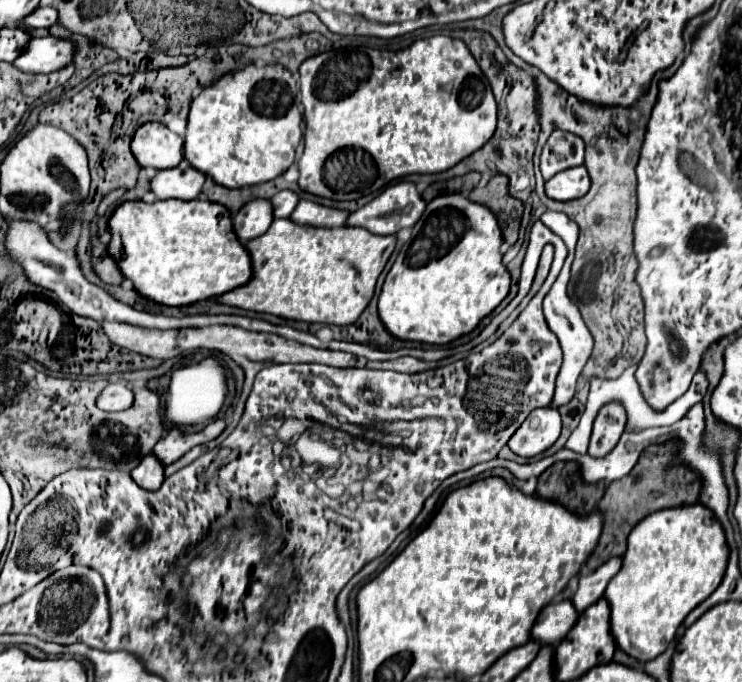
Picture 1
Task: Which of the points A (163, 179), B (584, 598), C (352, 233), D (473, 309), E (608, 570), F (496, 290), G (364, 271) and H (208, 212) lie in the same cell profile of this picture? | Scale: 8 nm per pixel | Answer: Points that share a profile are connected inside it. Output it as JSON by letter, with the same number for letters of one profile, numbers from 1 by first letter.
{"A":1,"B":2,"C":3,"D":4,"E":2,"F":4,"G":3,"H":5}

